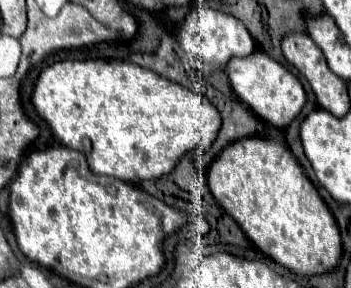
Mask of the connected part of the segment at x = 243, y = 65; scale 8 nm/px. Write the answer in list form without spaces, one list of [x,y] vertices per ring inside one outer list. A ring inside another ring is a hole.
[[[255,51],[253,55],[243,57],[243,59],[239,57],[231,59],[227,63],[227,75],[239,99],[247,103],[247,107],[257,117],[261,117],[273,127],[285,129],[301,113],[305,105],[305,91],[303,91],[301,81],[289,69],[285,69],[281,63],[277,63],[273,57],[269,57],[263,51]]]

